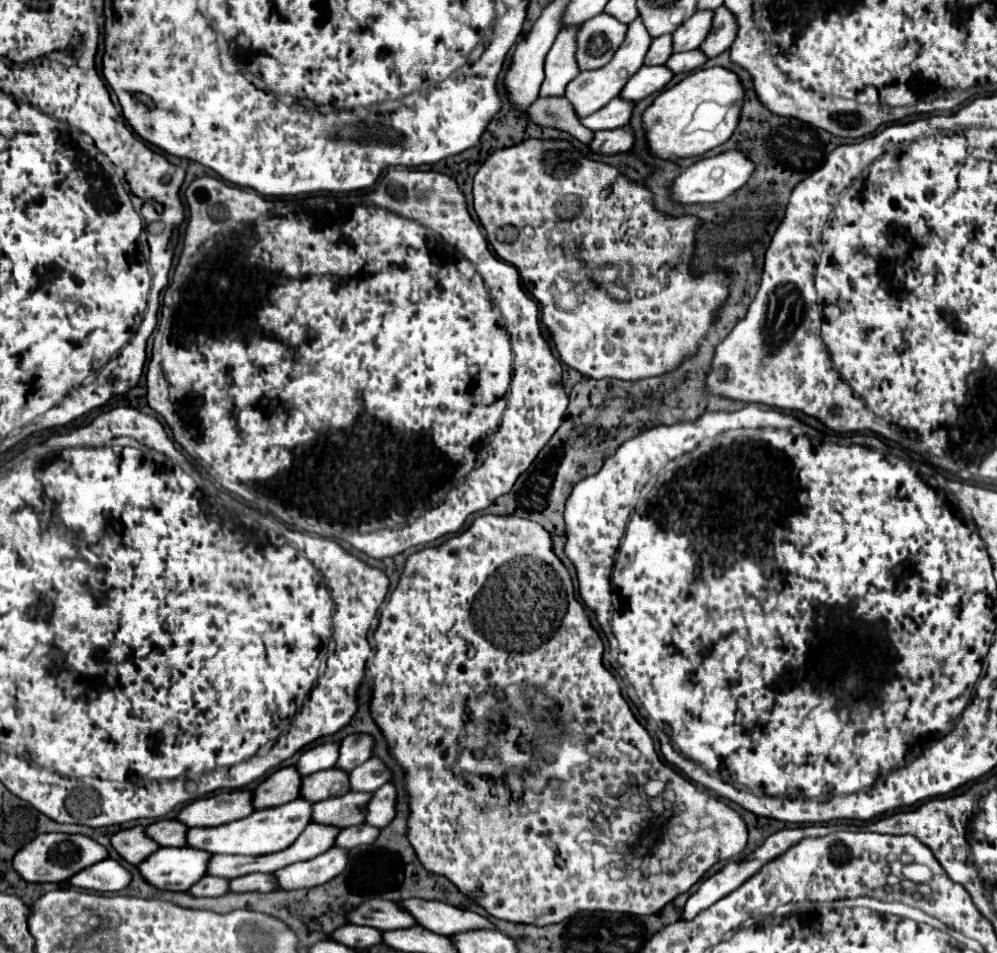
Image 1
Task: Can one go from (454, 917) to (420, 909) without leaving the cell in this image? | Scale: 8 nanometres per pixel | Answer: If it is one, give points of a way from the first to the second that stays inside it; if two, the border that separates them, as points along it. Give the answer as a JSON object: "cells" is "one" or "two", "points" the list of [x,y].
{"cells":"one","points":[[430,917]]}

